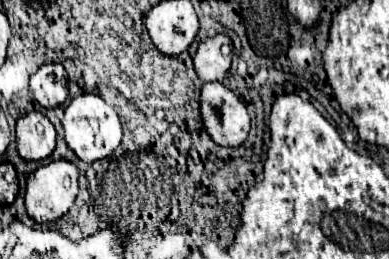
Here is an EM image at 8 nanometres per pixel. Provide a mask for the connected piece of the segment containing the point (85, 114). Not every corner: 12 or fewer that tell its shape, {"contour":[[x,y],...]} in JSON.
{"contour":[[96,94],[74,98],[62,126],[86,164],[112,156],[120,118]]}

